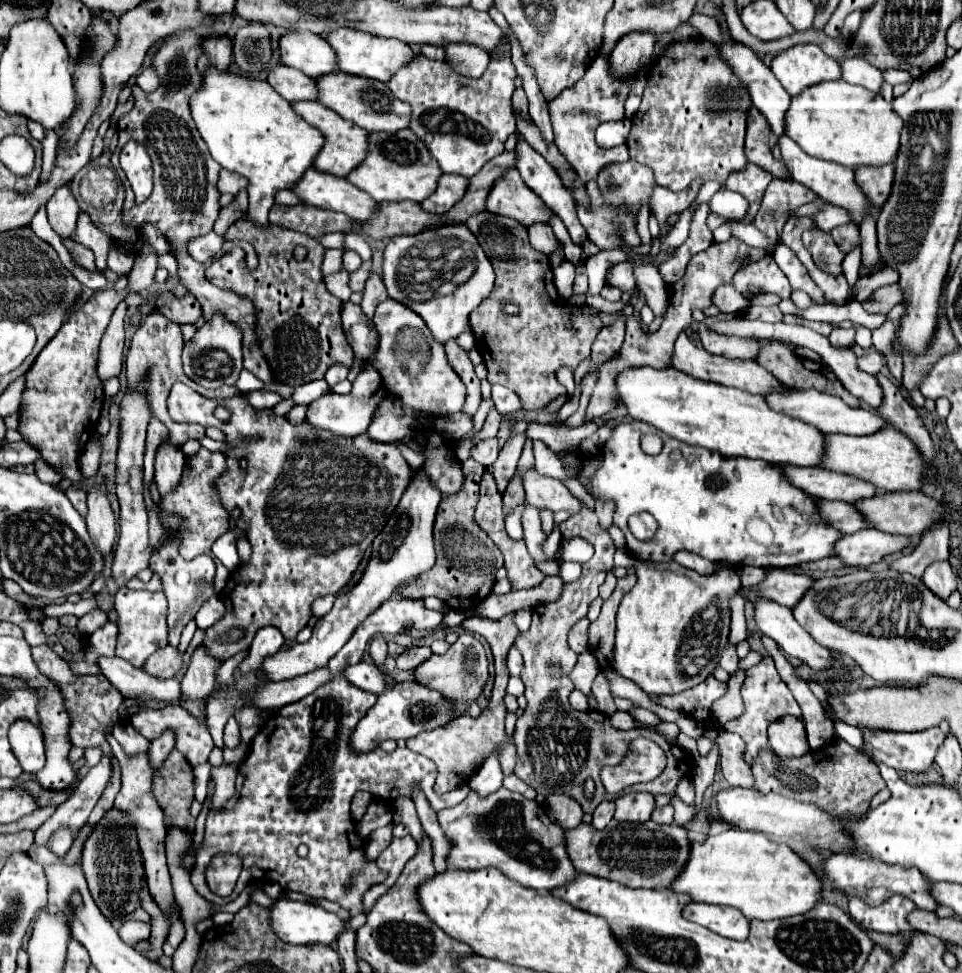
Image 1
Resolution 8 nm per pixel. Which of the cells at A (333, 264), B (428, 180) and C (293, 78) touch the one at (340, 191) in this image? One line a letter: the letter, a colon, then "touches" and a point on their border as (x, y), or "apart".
A: apart
B: touches (361, 189)
C: apart

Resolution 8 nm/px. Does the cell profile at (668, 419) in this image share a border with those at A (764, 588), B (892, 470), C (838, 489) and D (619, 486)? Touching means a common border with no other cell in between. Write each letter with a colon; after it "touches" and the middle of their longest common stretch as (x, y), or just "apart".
A: apart
B: touches (823, 448)
C: touches (799, 466)
D: touches (701, 446)

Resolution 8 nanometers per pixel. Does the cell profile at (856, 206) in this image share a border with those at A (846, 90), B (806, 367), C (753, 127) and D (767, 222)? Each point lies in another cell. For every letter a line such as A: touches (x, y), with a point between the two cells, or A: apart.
A: touches (813, 155)
B: apart
C: touches (786, 167)
D: touches (804, 185)

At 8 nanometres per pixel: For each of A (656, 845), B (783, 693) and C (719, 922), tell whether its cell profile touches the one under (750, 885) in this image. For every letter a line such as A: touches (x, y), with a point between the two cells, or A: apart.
A: touches (683, 867)
B: apart
C: touches (724, 905)

